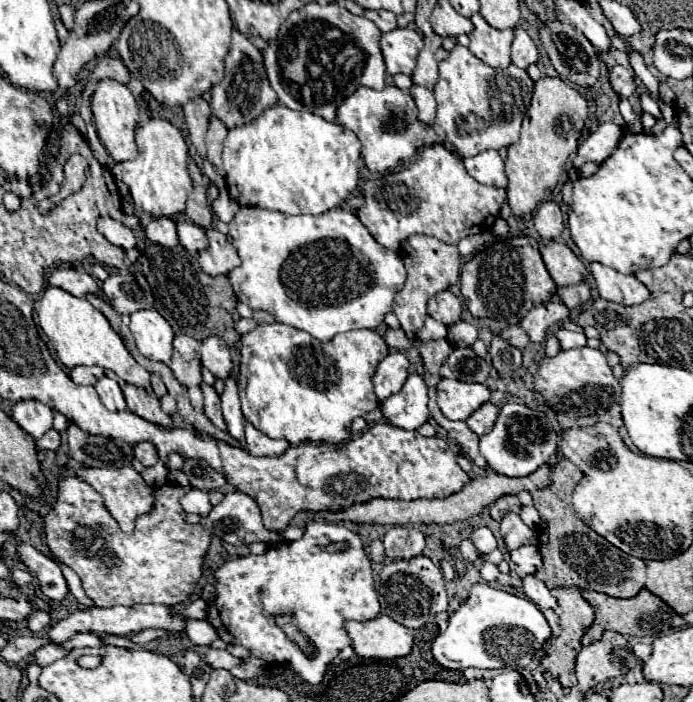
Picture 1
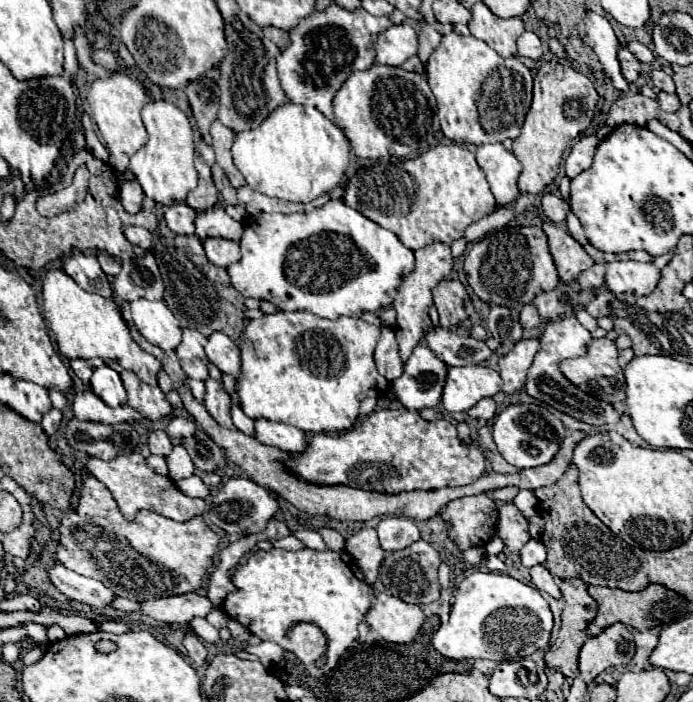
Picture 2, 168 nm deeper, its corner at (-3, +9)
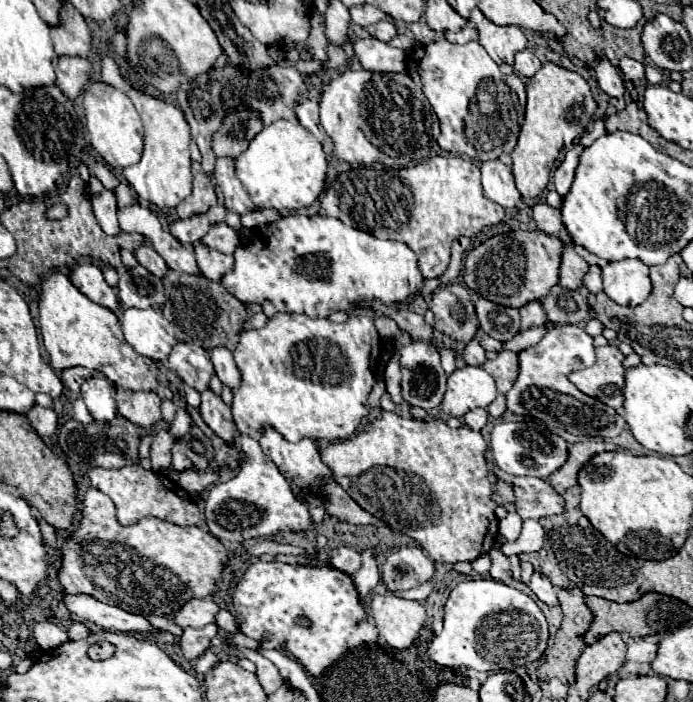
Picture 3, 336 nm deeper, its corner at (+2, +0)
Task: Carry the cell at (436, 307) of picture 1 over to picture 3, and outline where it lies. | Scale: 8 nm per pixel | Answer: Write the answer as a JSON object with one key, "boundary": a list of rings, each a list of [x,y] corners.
{"boundary":[[[460,283],[442,285],[432,293],[430,311],[436,317],[434,329],[454,341],[470,341],[478,331],[478,319],[468,289]]]}

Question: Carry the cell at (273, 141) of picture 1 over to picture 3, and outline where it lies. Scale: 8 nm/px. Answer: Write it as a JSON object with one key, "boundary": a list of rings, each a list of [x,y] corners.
{"boundary":[[[286,119],[264,127],[250,141],[250,147],[236,159],[236,175],[256,207],[286,207],[298,211],[300,207],[312,205],[324,191],[326,171],[328,161],[316,137],[300,123]]]}

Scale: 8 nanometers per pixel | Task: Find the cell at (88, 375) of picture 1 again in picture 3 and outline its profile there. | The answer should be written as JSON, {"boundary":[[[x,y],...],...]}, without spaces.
{"boundary":[[[70,367],[70,369],[64,369],[60,375],[62,375],[62,383],[70,391],[78,391],[80,385],[82,385],[82,381],[88,379],[92,375],[92,371],[86,369],[86,367]]]}

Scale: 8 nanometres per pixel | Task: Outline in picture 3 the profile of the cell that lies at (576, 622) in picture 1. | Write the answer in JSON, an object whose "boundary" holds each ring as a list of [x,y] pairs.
{"boundary":[[[578,587],[560,589],[558,599],[560,599],[564,619],[562,619],[562,625],[556,633],[556,641],[554,641],[552,649],[546,651],[546,655],[542,659],[542,665],[538,667],[538,679],[540,681],[550,681],[550,679],[558,677],[560,681],[564,681],[568,685],[574,685],[574,681],[576,681],[576,661],[578,661],[580,653],[586,649],[586,643],[584,643],[582,637],[584,637],[584,633],[588,631],[588,627],[592,623],[592,611],[586,607],[584,593]]]}

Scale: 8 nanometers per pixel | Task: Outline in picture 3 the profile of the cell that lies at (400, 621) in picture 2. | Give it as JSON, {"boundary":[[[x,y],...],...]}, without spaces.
{"boundary":[[[392,593],[374,595],[370,601],[370,615],[380,635],[394,649],[410,647],[426,621],[426,609],[420,601],[400,599]]]}

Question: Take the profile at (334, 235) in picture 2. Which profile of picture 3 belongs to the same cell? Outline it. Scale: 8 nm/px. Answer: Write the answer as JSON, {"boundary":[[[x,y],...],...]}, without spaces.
{"boundary":[[[296,213],[266,225],[260,229],[260,233],[272,233],[272,239],[264,245],[262,251],[258,251],[258,239],[250,245],[240,245],[234,253],[234,269],[220,281],[234,297],[246,305],[270,299],[282,313],[328,317],[334,311],[350,311],[354,303],[362,299],[380,299],[386,305],[396,305],[414,295],[414,291],[424,281],[422,273],[418,271],[418,257],[414,251],[410,251],[410,247],[406,247],[406,243],[376,239],[374,235],[348,227],[332,217]]]}

